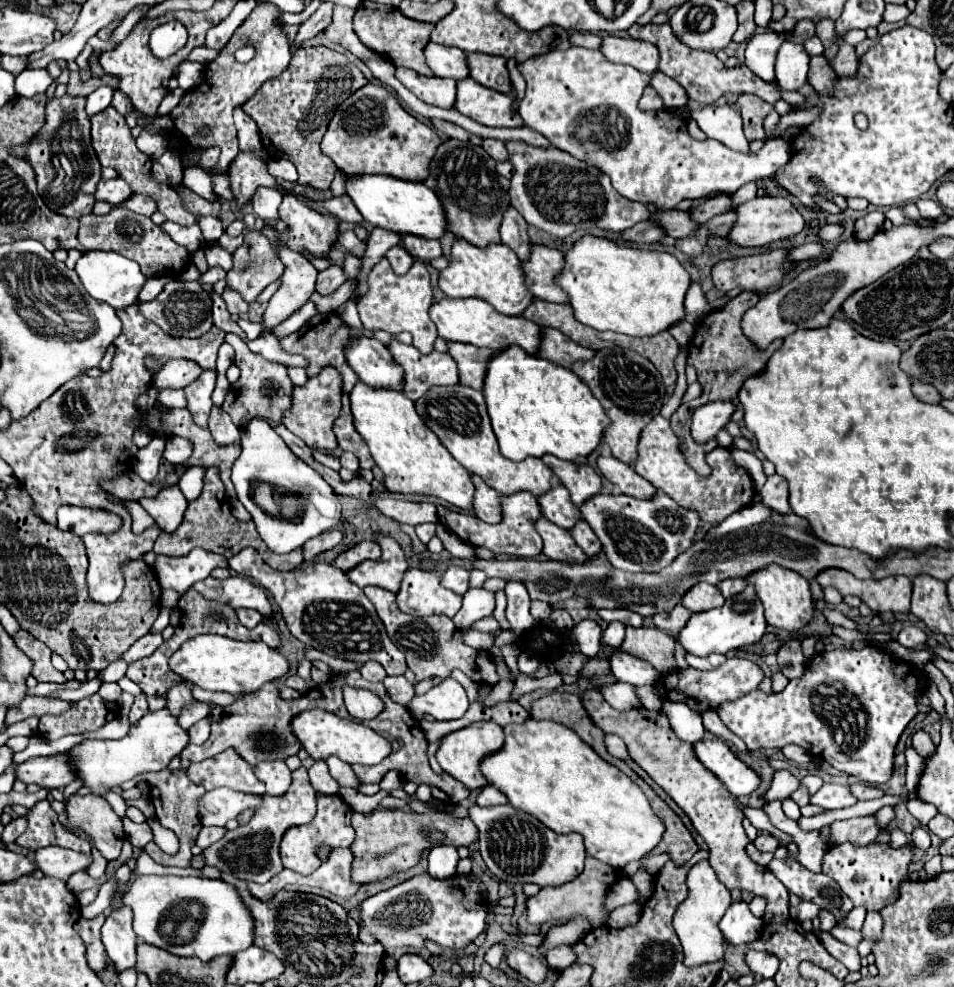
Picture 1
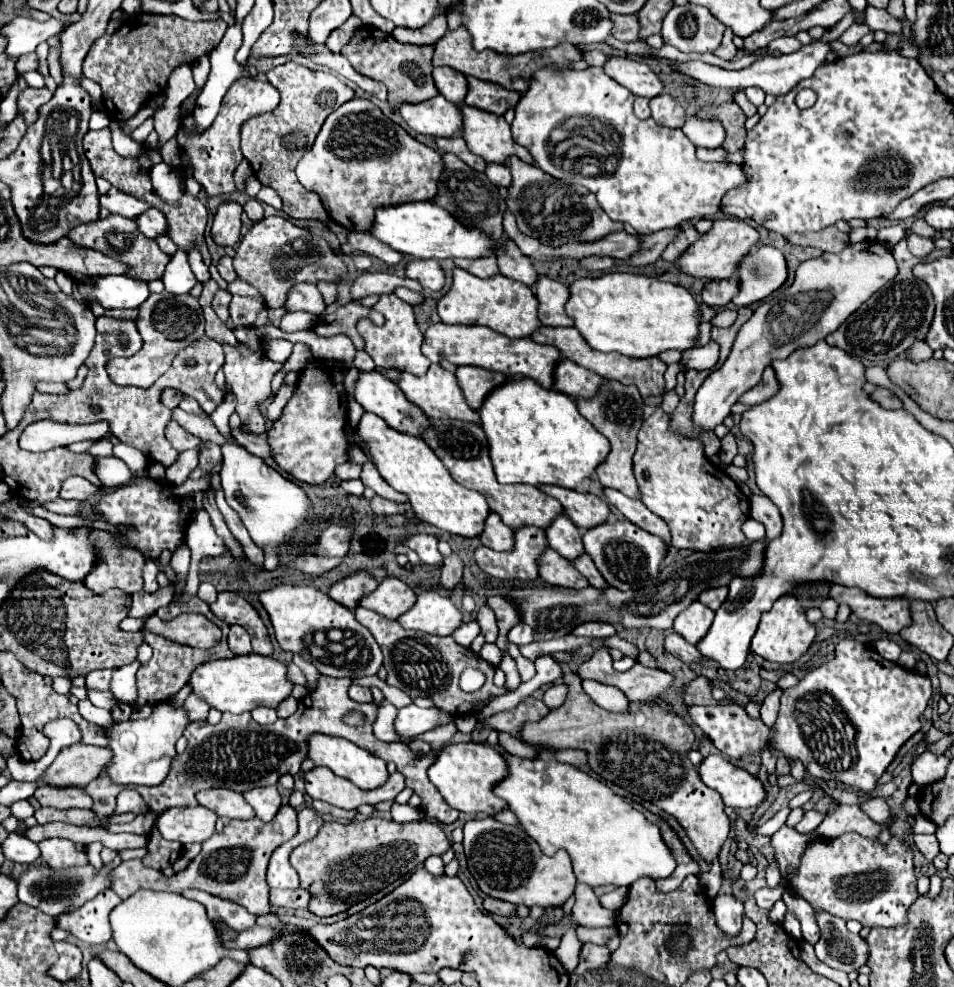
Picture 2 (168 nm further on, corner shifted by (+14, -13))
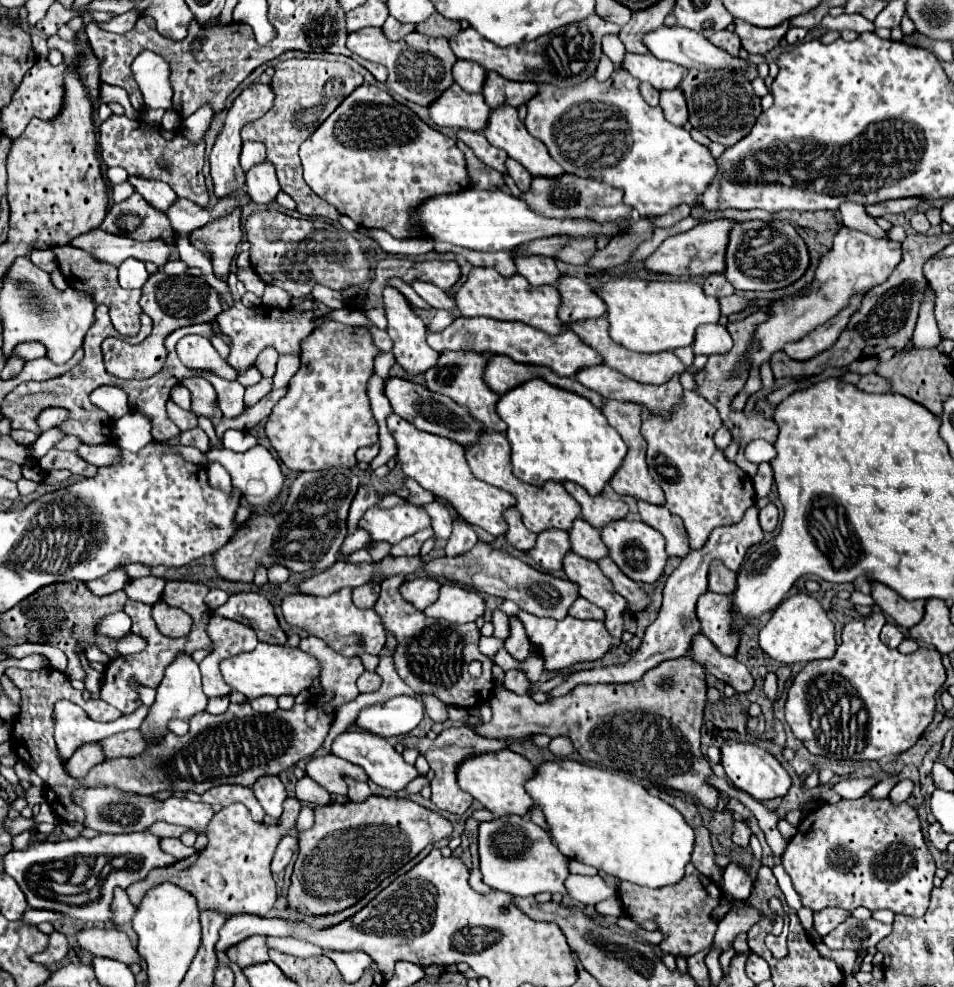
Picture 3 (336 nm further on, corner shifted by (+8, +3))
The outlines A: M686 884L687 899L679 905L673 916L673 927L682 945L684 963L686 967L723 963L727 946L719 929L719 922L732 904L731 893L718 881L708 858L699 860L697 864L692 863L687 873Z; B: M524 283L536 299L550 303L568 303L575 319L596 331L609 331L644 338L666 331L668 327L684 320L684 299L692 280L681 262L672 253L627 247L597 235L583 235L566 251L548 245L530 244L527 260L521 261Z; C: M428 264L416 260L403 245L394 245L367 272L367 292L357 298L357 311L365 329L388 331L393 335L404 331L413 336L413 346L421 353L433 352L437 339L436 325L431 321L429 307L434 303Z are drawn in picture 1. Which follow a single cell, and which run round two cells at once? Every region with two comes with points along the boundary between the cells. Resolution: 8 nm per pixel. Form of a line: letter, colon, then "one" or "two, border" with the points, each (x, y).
A: one
B: two, border (563, 252), (562, 266), (553, 279), (566, 295), (568, 302)
C: two, border (385, 256), (390, 267), (397, 275), (402, 275), (415, 259)

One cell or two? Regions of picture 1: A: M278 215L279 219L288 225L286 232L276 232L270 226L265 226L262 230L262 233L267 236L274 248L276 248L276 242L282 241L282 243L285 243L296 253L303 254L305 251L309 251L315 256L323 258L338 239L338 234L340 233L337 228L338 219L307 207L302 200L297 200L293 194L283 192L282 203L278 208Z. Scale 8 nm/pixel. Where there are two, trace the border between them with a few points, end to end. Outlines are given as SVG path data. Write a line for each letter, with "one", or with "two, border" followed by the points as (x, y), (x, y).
A: one

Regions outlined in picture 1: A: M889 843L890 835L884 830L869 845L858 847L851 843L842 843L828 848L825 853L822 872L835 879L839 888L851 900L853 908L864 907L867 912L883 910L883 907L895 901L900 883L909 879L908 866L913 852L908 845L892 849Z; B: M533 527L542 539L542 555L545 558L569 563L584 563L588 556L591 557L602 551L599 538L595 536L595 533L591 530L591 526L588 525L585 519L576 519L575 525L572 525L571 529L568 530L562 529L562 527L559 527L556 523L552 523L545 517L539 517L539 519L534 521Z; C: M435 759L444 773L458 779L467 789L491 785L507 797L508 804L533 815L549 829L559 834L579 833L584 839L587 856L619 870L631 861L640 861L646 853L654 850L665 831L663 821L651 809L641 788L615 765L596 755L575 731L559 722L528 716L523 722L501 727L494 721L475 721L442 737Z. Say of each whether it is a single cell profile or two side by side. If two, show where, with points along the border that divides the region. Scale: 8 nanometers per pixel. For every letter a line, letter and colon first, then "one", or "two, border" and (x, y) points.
A: one
B: two, border (569, 530), (568, 532), (574, 542), (587, 556)
C: two, border (502, 727), (502, 744), (478, 763), (480, 772), (488, 783)

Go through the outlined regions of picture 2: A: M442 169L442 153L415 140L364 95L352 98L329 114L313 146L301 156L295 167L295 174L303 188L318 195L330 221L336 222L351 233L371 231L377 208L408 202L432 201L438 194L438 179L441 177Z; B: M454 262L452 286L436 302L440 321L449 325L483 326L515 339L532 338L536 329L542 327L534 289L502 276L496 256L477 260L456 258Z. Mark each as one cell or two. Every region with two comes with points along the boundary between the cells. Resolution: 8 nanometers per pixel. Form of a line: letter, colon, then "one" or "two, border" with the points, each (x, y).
A: one
B: two, border (456, 267), (465, 269), (482, 278), (492, 277), (499, 272)

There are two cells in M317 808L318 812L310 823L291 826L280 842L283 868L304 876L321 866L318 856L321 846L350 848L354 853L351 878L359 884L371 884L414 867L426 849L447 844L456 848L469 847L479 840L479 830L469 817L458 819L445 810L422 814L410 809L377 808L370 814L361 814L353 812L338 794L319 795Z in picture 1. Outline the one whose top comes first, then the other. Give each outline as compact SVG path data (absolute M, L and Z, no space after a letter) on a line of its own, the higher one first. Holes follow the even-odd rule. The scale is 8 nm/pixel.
M322 794L317 797L318 812L310 823L291 826L280 842L280 859L283 868L292 869L300 875L310 875L321 866L318 850L321 846L330 848L351 848L356 832L352 826L353 811L338 794Z
M377 808L370 814L354 812L352 826L356 836L350 848L354 853L351 878L359 884L371 884L395 872L409 870L420 861L426 849L447 844L456 848L469 847L479 840L479 830L469 817L458 819L445 810L422 814L410 809Z

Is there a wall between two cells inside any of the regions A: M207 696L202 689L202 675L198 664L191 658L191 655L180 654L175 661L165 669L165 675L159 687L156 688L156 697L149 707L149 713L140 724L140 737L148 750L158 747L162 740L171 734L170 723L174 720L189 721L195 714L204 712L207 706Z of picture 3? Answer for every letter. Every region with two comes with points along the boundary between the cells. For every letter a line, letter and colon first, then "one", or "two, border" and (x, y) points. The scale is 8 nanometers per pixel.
A: one

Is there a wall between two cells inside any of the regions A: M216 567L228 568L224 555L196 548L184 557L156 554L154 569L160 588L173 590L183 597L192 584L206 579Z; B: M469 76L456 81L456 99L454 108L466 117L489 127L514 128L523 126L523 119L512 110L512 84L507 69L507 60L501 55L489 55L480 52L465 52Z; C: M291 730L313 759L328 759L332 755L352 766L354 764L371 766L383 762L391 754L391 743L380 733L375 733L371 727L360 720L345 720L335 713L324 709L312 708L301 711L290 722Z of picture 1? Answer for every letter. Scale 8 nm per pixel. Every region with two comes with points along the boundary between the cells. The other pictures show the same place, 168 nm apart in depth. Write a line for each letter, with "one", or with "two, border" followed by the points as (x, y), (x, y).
A: one
B: two, border (469, 76), (481, 85), (509, 94)
C: one

